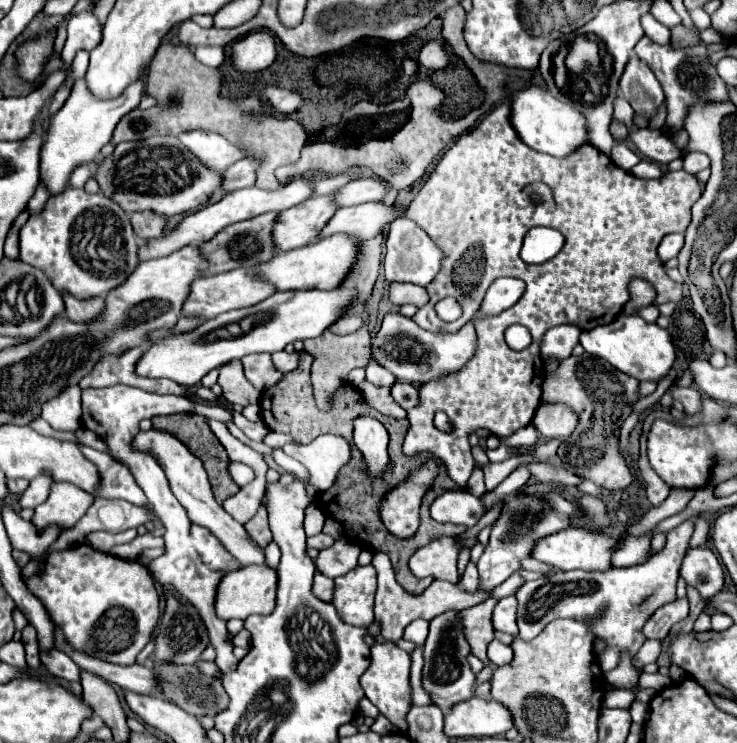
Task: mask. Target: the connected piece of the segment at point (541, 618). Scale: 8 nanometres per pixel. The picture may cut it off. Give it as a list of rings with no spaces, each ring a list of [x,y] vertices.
[[[686,520],[666,534],[668,542],[664,550],[654,554],[646,564],[630,568],[612,568],[608,572],[554,572],[548,578],[524,582],[514,594],[518,600],[520,636],[524,640],[530,640],[538,636],[544,626],[556,618],[584,620],[594,632],[594,636],[606,644],[604,652],[598,656],[598,664],[604,674],[616,668],[624,654],[636,660],[638,650],[646,642],[642,626],[656,608],[676,600],[676,580],[680,564],[690,548],[690,536],[692,522]]]

